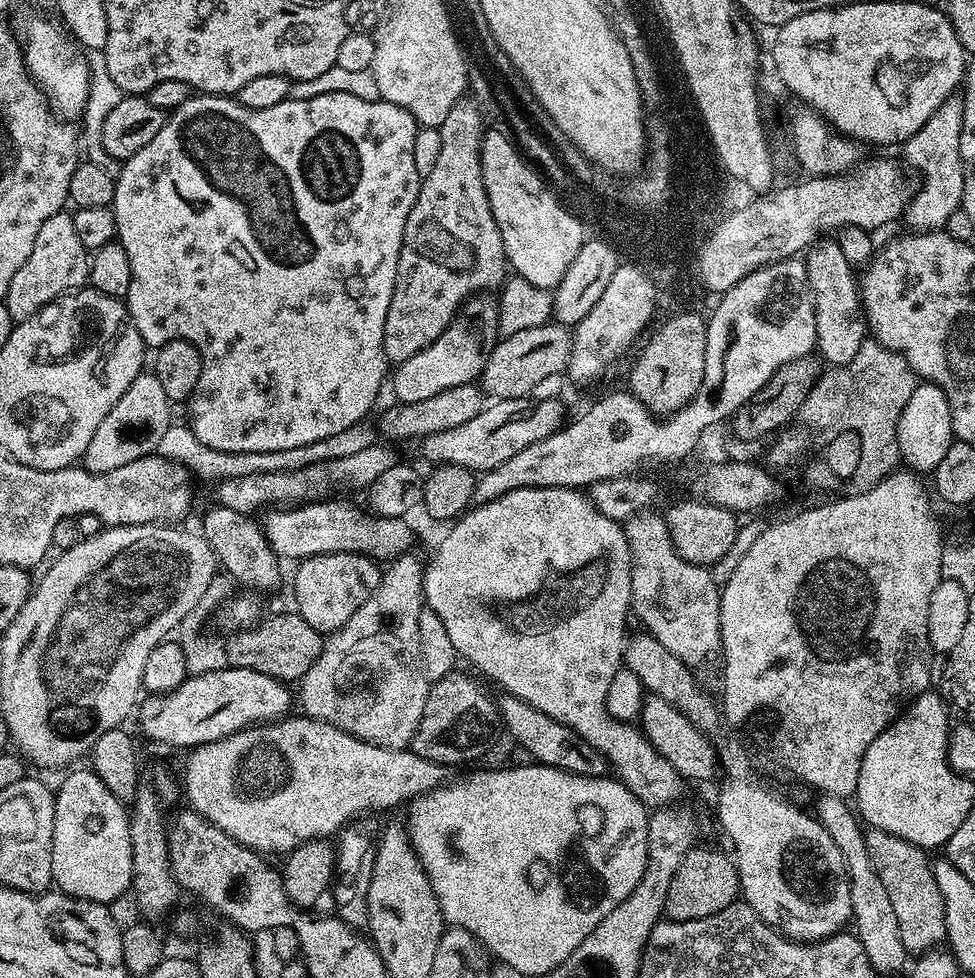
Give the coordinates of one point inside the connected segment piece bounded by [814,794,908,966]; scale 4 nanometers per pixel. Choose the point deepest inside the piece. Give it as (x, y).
(873, 915)

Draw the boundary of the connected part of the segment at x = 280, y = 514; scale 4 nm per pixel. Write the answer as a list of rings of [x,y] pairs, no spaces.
[[[336,499],[315,500],[313,504],[277,506],[263,513],[264,536],[281,561],[299,562],[322,554],[359,552],[361,556],[370,556],[377,562],[391,562],[413,551],[412,528],[407,524],[407,519],[377,514],[367,516],[354,505]]]

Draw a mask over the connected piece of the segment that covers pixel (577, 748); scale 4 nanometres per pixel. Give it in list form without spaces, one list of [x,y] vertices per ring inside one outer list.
[[[504,694],[501,697],[498,700],[498,707],[503,731],[505,733],[508,731],[532,755],[529,757],[535,763],[566,770],[570,774],[579,776],[602,776],[609,771],[604,755],[598,750],[594,750],[594,746],[590,746],[590,742],[586,742],[586,738],[582,738],[577,732],[570,730],[570,726],[542,714],[542,710],[522,702],[517,696]]]

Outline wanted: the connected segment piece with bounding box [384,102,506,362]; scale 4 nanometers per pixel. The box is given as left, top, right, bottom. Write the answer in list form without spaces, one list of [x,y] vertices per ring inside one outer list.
[[[461,102],[453,106],[450,114],[446,114],[446,122],[439,126],[440,149],[436,152],[436,161],[420,181],[420,193],[406,218],[402,234],[398,274],[384,331],[384,354],[389,361],[405,360],[430,346],[430,342],[434,342],[434,338],[438,338],[438,334],[442,334],[442,330],[446,330],[449,322],[456,317],[465,300],[499,289],[506,280],[504,243],[486,198],[486,186],[482,182],[480,144],[484,141],[486,131],[484,123],[485,117],[475,103]]]

